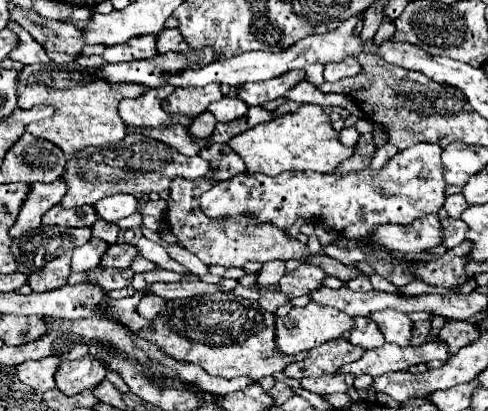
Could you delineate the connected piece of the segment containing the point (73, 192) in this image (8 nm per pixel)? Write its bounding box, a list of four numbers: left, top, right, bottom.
[61,133,211,207]

